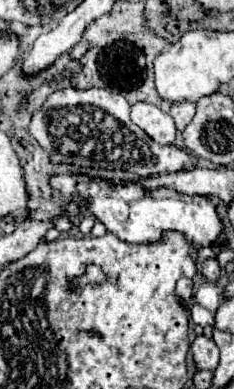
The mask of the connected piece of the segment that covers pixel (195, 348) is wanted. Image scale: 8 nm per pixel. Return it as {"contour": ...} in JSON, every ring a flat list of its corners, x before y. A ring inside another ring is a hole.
{"contour":[[198,335,192,343,192,357,198,369,216,369,218,365,218,345,214,343,214,339,208,339,204,335]]}

